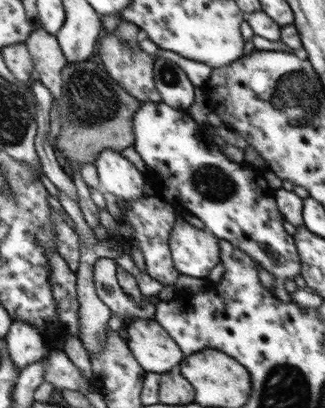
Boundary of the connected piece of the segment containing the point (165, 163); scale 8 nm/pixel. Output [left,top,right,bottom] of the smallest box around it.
[132,102,301,302]

